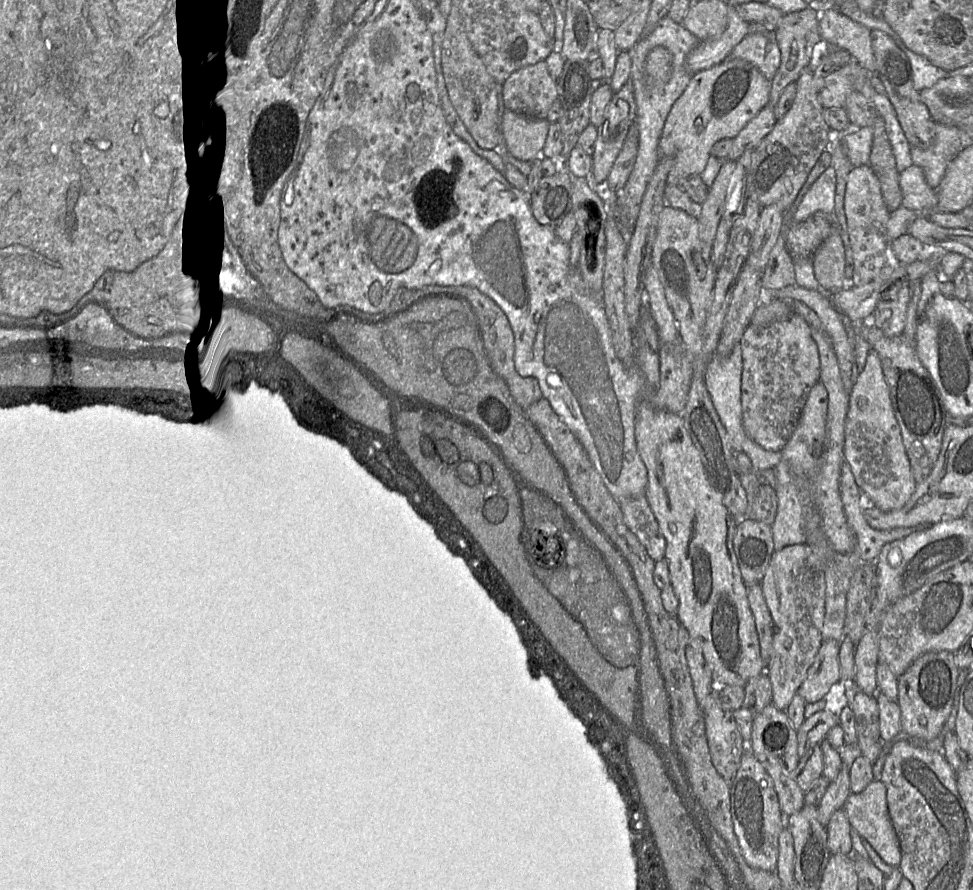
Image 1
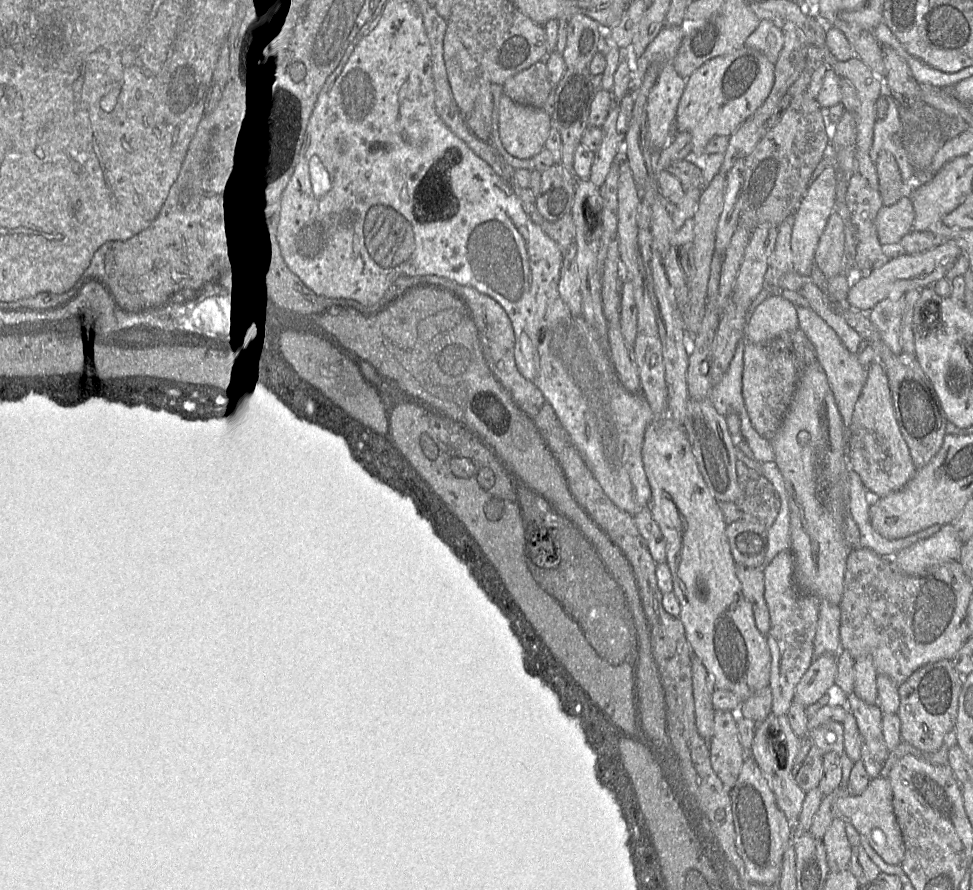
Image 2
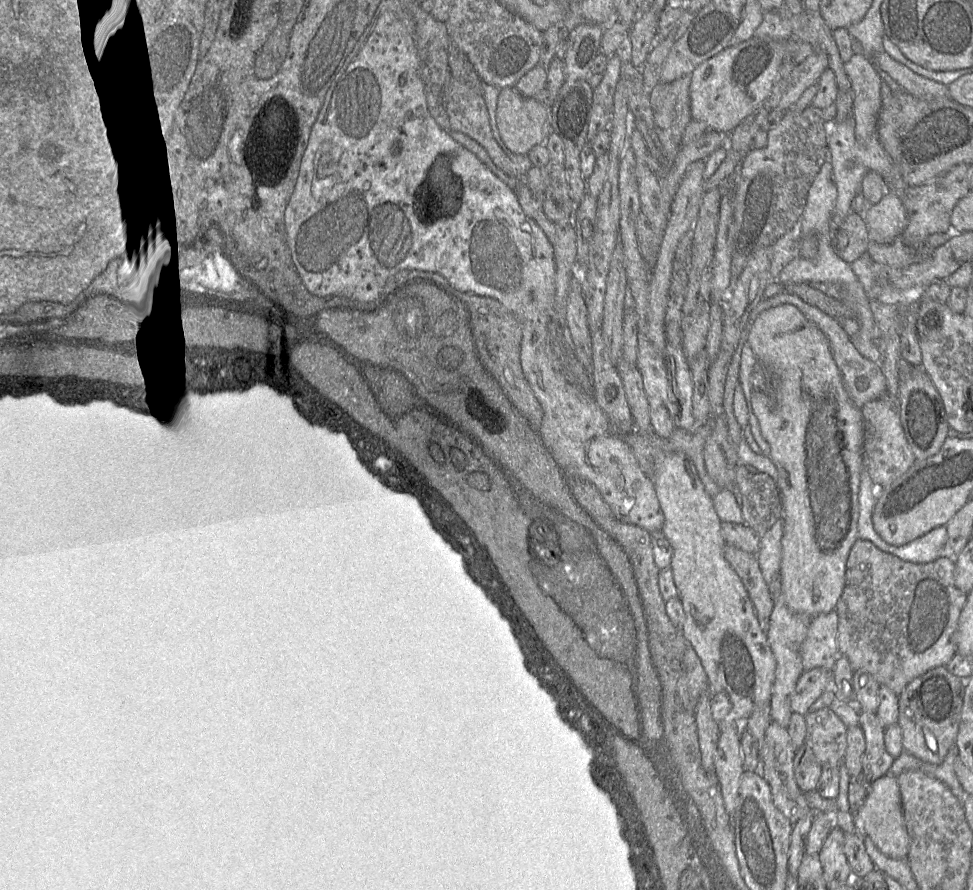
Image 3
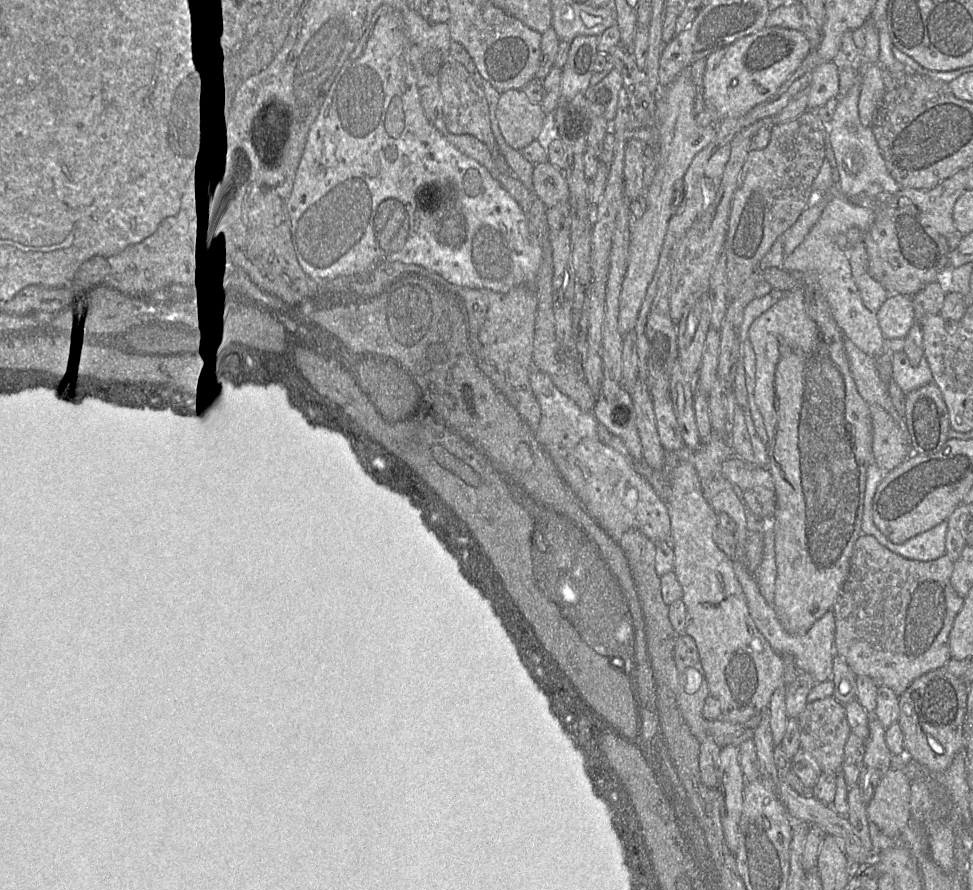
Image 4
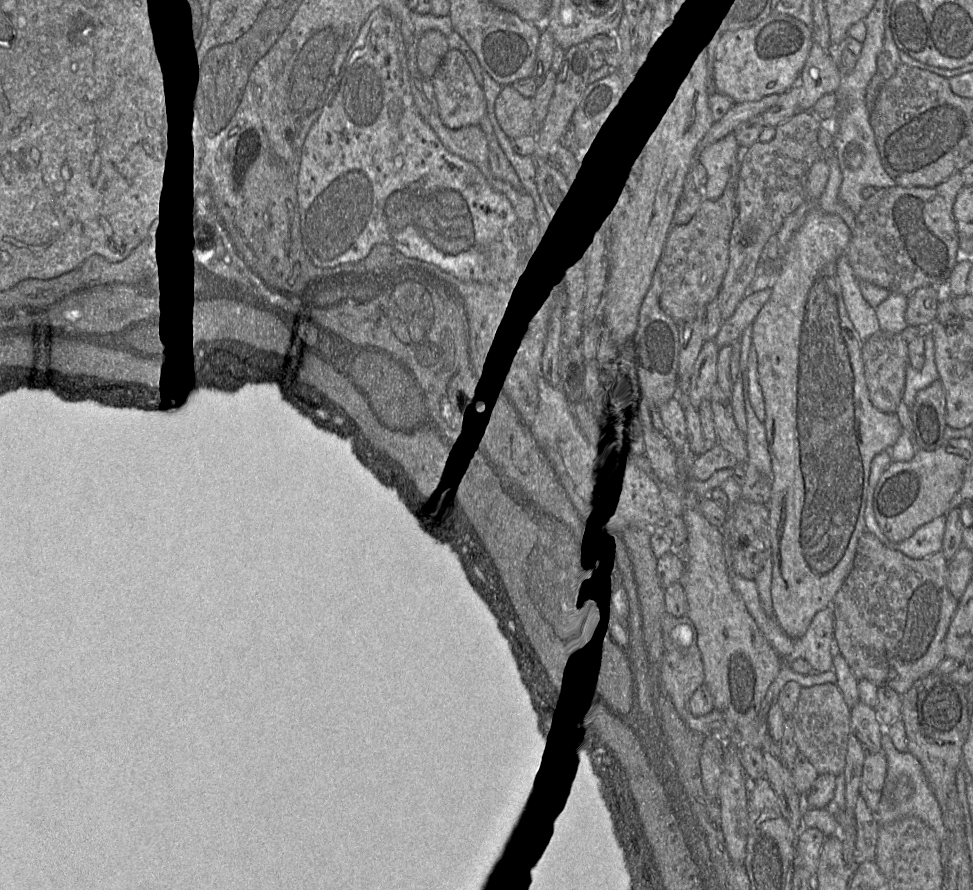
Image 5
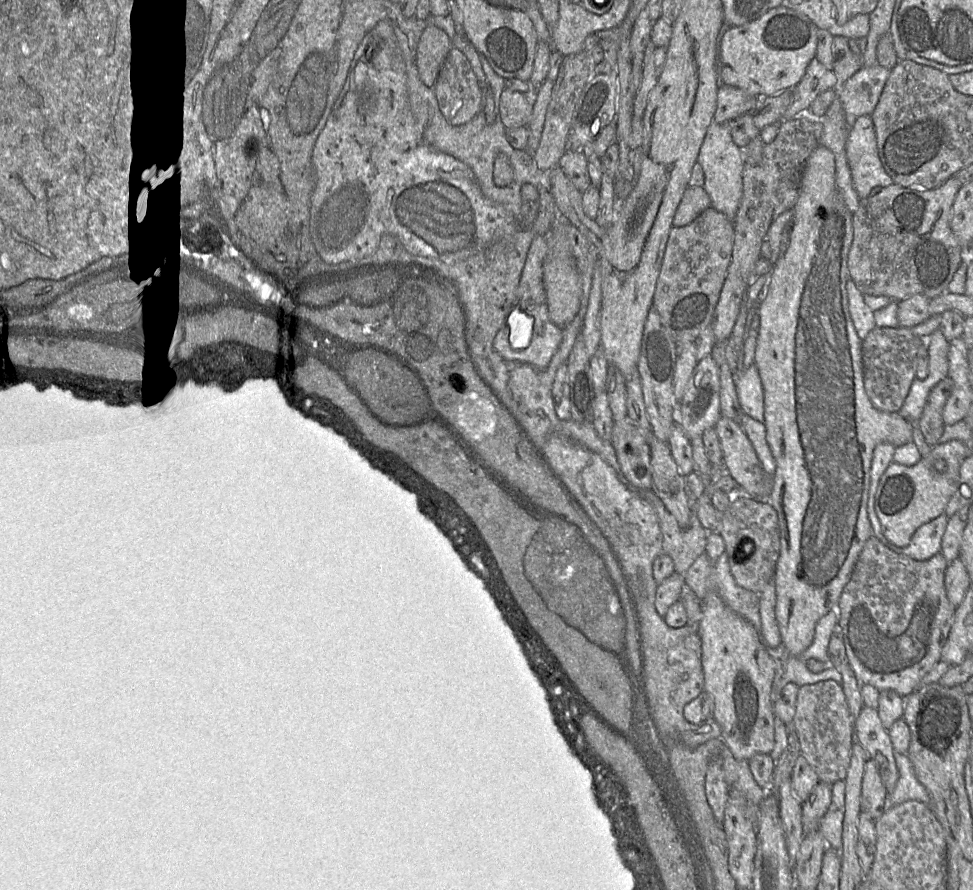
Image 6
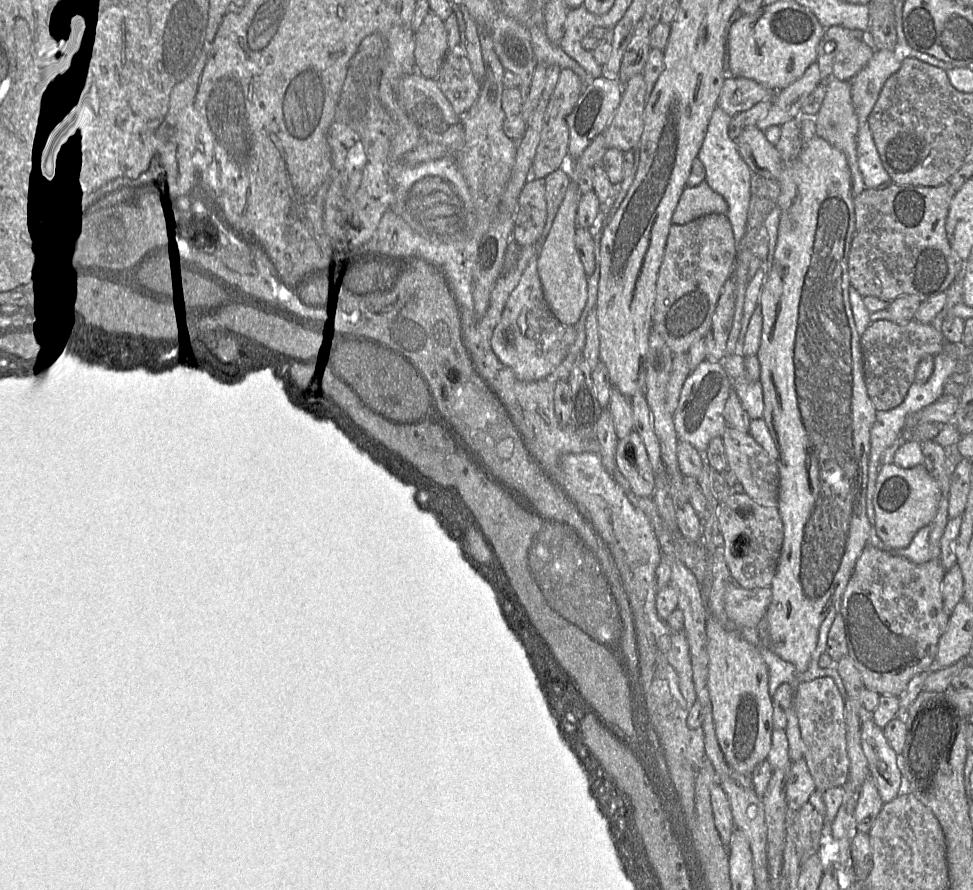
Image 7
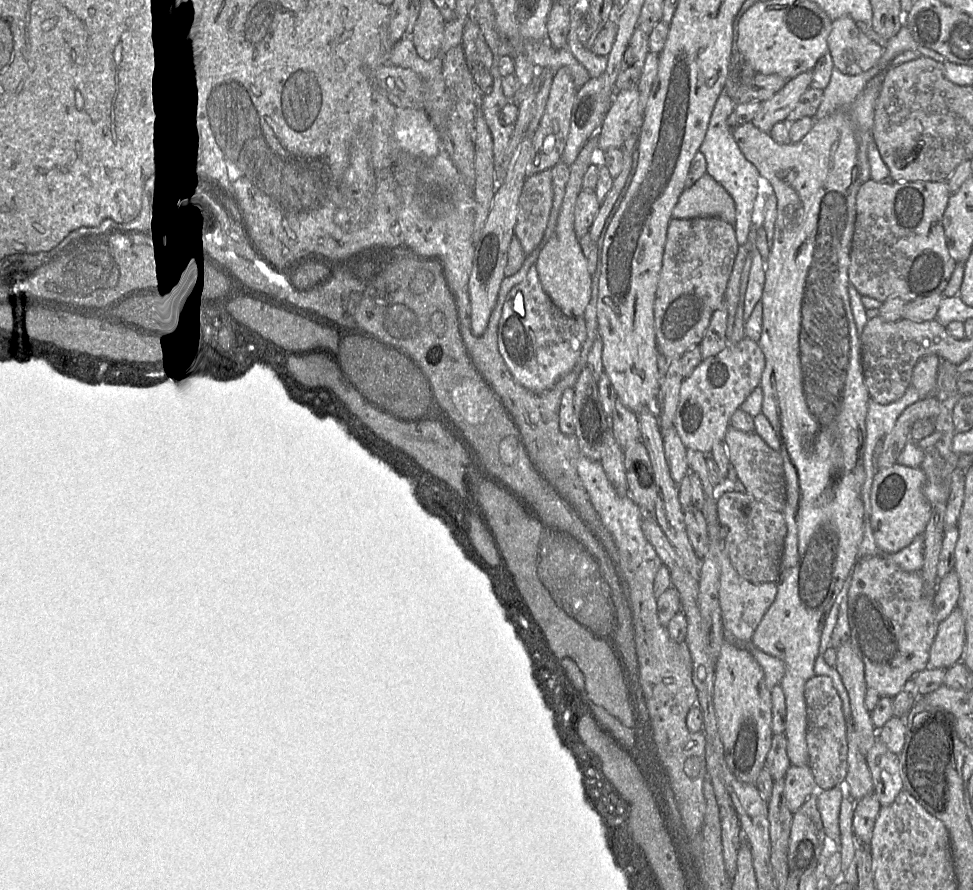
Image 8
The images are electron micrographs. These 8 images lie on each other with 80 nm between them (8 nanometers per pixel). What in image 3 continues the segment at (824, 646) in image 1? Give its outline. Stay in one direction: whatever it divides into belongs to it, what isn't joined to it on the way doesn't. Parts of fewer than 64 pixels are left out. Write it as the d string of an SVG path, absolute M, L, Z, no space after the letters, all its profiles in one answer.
M817 667L804 671L799 677L791 697L791 711L805 715L809 711L809 707L827 689L836 692L833 670Z

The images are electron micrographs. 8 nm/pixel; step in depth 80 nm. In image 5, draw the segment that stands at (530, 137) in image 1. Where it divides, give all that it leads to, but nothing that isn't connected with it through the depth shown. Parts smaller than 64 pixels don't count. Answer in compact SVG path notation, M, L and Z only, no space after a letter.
M503 86L496 102L497 120L510 138L536 135L539 129L534 119L532 98L522 96L513 86Z

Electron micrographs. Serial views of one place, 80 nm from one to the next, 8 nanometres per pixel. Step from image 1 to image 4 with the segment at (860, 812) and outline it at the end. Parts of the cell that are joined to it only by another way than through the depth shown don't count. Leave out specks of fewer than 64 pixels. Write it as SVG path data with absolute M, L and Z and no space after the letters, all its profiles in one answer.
M892 766L885 776L879 782L872 800L866 806L869 822L878 826L878 828L887 836L899 836L903 829L909 827L910 819L910 779L899 766Z

